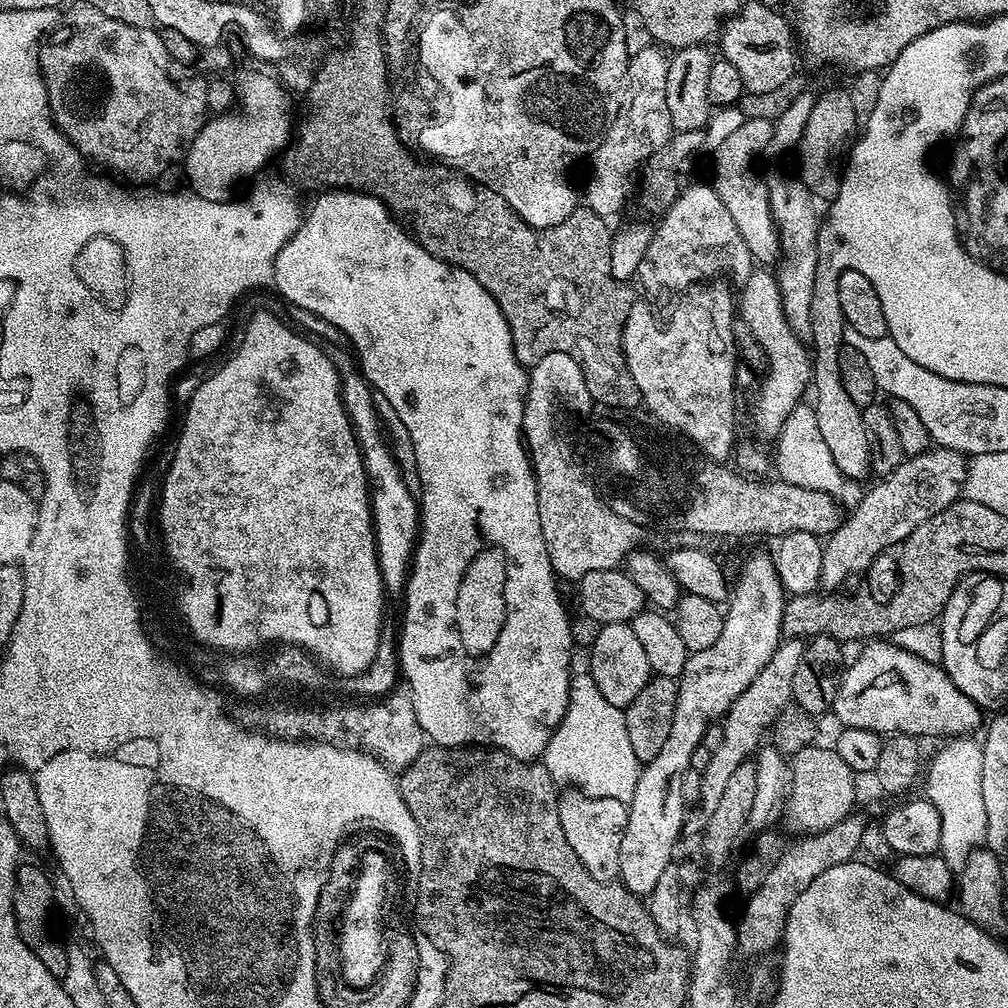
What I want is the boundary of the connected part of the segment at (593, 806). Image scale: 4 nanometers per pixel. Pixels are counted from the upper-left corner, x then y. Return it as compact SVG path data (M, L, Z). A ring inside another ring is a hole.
M568 790L560 796L558 814L562 818L562 830L566 830L566 842L574 846L574 854L590 870L590 878L598 882L613 883L620 875L620 851L628 821L628 805L623 800L587 796L579 790Z

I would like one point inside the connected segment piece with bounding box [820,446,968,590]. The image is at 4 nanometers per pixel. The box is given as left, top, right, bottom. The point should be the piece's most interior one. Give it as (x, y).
(921, 486)

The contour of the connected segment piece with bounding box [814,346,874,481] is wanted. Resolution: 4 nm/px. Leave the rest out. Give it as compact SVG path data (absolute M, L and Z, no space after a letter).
M834 346L830 349L828 376L817 375L815 377L814 407L818 418L818 431L822 434L822 439L826 441L826 447L830 449L830 455L834 458L834 466L838 466L840 473L849 481L860 480L864 475L869 475L874 444L870 439L868 423L864 421L862 409L850 399L846 386L842 386L842 374L838 370L839 353L839 347Z

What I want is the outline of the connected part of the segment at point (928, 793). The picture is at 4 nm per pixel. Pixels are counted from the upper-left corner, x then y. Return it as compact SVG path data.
M952 738L947 741L945 748L936 752L932 761L927 761L926 776L928 781L924 784L923 795L938 810L938 818L942 822L942 834L940 835L939 855L944 857L953 873L959 874L966 866L970 854L975 848L985 843L988 831L986 830L986 802L982 802L982 748L972 738Z

